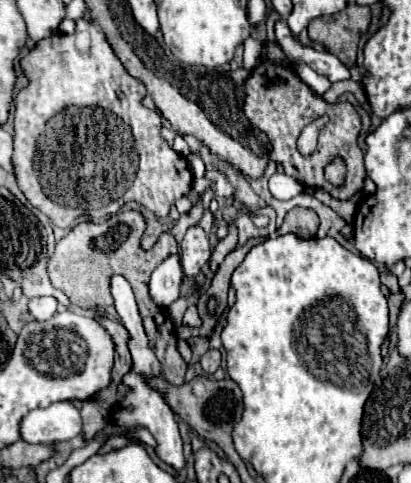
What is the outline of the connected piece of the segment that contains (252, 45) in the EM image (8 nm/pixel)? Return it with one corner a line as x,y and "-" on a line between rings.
248,37
248,41
244,41
244,69
252,71
254,67
258,67
260,49
262,49
262,41
258,41
256,37

